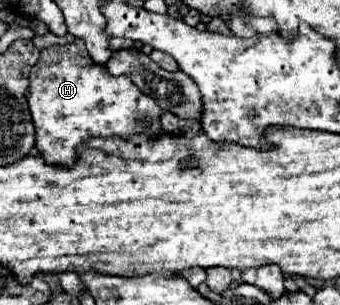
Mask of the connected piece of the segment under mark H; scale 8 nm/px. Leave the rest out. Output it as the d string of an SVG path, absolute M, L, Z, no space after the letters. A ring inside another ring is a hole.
M80 39L72 45L52 45L42 51L40 61L30 71L26 99L36 127L36 149L48 165L72 167L76 147L94 137L130 137L146 131L158 135L162 131L158 103L142 93L128 75L112 77L106 67L94 63Z

